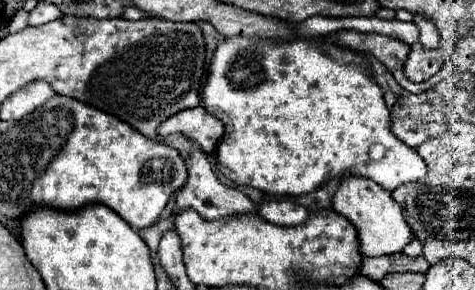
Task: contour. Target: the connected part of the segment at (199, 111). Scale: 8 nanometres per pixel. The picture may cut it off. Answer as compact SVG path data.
M197 106L171 116L159 126L161 138L171 134L181 134L195 142L203 152L213 152L219 146L219 140L223 138L225 128L219 118L211 116L203 106Z

